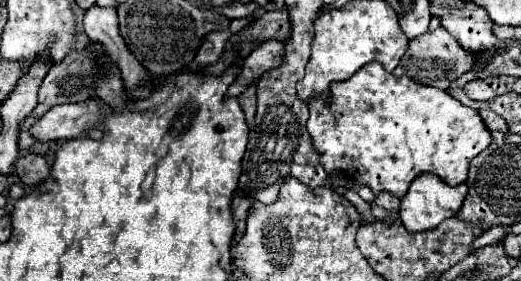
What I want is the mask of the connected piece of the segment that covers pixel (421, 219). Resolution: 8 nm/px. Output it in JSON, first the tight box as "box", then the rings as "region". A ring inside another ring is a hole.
{"box":[400,173,466,233],"region":[[[424,173],[420,177],[416,177],[408,189],[408,193],[402,197],[402,203],[400,203],[400,219],[402,219],[402,225],[410,231],[410,233],[418,233],[418,231],[428,231],[428,229],[434,229],[438,227],[444,219],[448,217],[454,217],[460,207],[462,207],[462,201],[466,197],[466,183],[460,183],[456,187],[450,187],[448,183],[444,183],[440,177],[436,175],[430,175],[430,173]]]}

